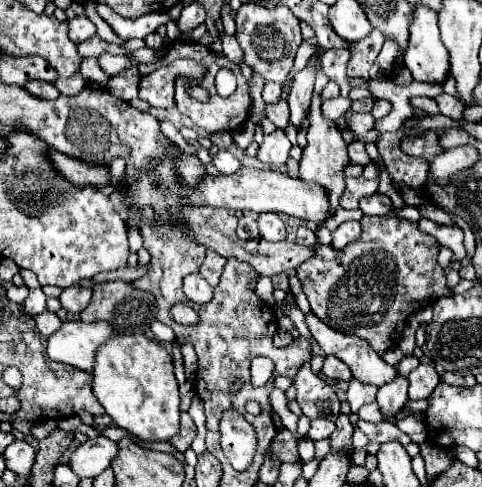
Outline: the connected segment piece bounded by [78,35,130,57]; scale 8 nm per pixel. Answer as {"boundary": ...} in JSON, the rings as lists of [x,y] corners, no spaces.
{"boundary":[[[98,35],[86,39],[86,41],[82,41],[82,43],[78,45],[78,53],[80,53],[82,57],[100,57],[104,51],[114,53],[114,55],[126,55],[126,57],[130,55],[130,53],[124,51],[124,47],[114,45],[114,43],[106,43],[106,41],[100,39]]]}

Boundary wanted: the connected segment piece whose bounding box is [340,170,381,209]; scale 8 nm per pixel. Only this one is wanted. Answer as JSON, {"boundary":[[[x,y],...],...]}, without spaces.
{"boundary":[[[380,170],[379,177],[377,179],[366,179],[366,177],[346,177],[346,189],[340,197],[340,205],[344,209],[358,209],[358,201],[362,197],[368,197],[368,195],[374,195],[378,191],[378,185],[380,181]]]}

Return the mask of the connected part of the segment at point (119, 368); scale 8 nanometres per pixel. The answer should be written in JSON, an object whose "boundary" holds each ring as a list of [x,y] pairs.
{"boundary":[[[118,335],[118,337],[106,341],[98,349],[98,355],[96,355],[92,389],[94,389],[94,395],[100,401],[100,405],[112,417],[112,421],[118,427],[126,429],[136,439],[140,439],[142,443],[162,443],[162,441],[170,441],[174,435],[178,435],[178,425],[180,425],[178,381],[174,377],[172,357],[160,345],[158,339],[148,339],[146,335],[134,335],[134,337]]]}

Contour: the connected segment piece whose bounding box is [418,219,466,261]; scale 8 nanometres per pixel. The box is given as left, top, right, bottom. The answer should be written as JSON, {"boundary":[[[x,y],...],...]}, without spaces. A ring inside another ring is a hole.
{"boundary":[[[420,219],[418,221],[420,231],[436,237],[436,241],[448,249],[452,249],[456,261],[462,261],[466,257],[466,249],[462,245],[462,229],[458,225],[440,225],[430,219]]]}

